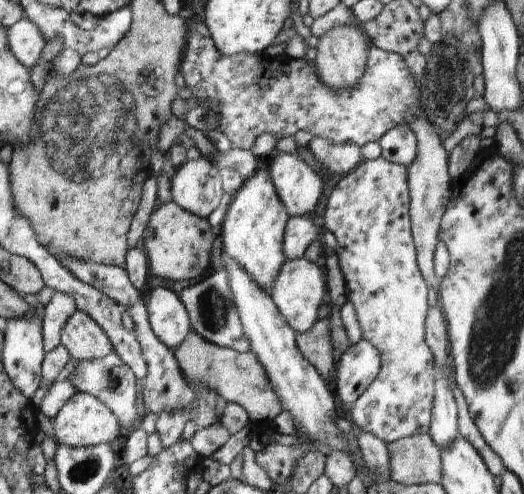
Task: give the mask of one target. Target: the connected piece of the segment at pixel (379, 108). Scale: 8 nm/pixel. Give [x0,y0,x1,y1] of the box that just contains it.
[179,24,420,150]

